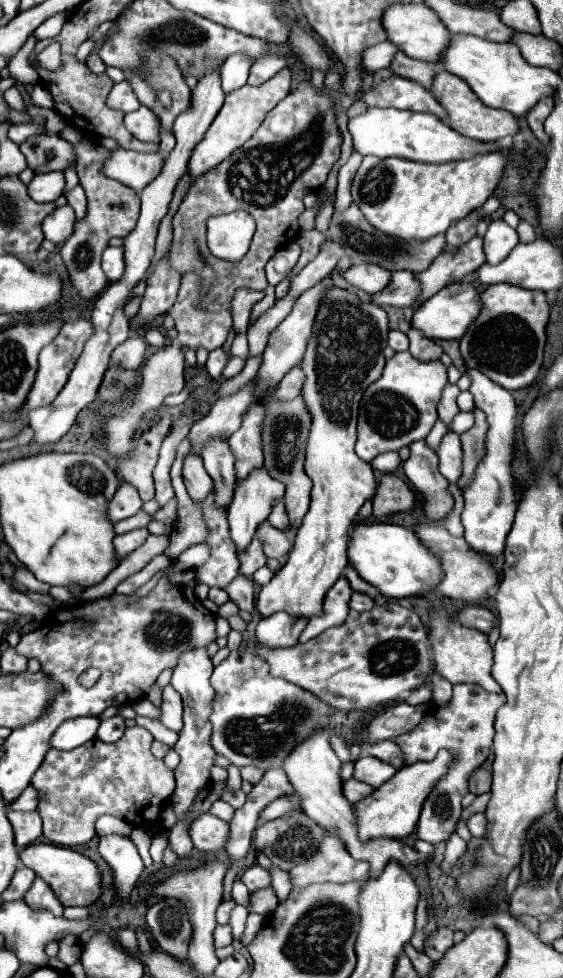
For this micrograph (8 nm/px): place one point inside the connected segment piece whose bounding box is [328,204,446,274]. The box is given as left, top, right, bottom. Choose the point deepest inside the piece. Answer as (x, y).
(363, 243)

